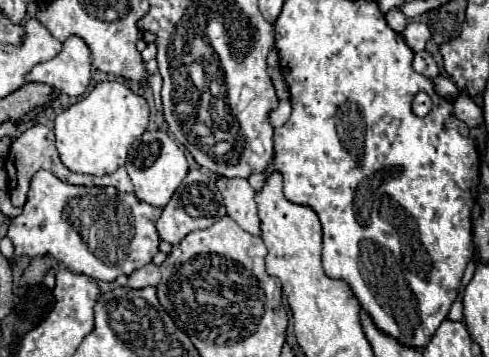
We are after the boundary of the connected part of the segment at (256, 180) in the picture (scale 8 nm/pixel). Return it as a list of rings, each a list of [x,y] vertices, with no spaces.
[[[272,160],[264,172],[253,173],[249,176],[248,181],[256,192],[261,189],[266,177],[268,177],[274,171],[273,163],[274,161]]]

